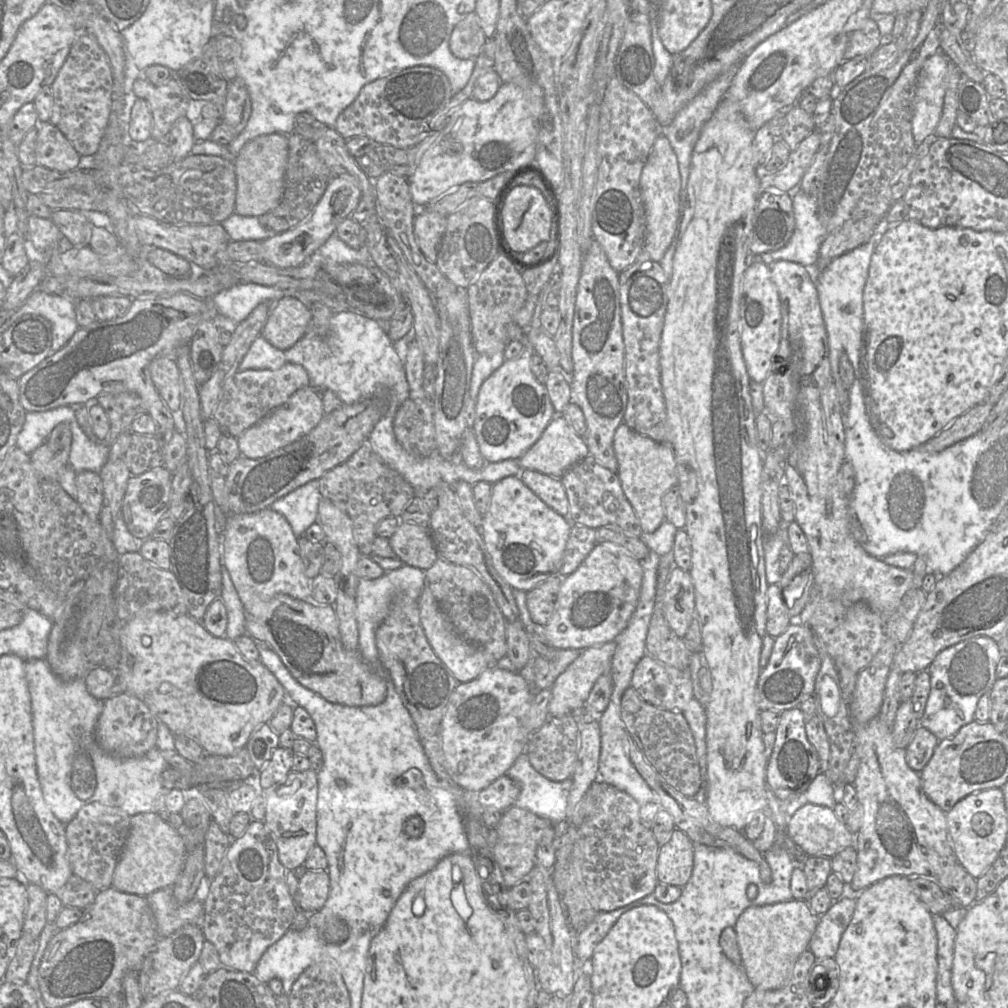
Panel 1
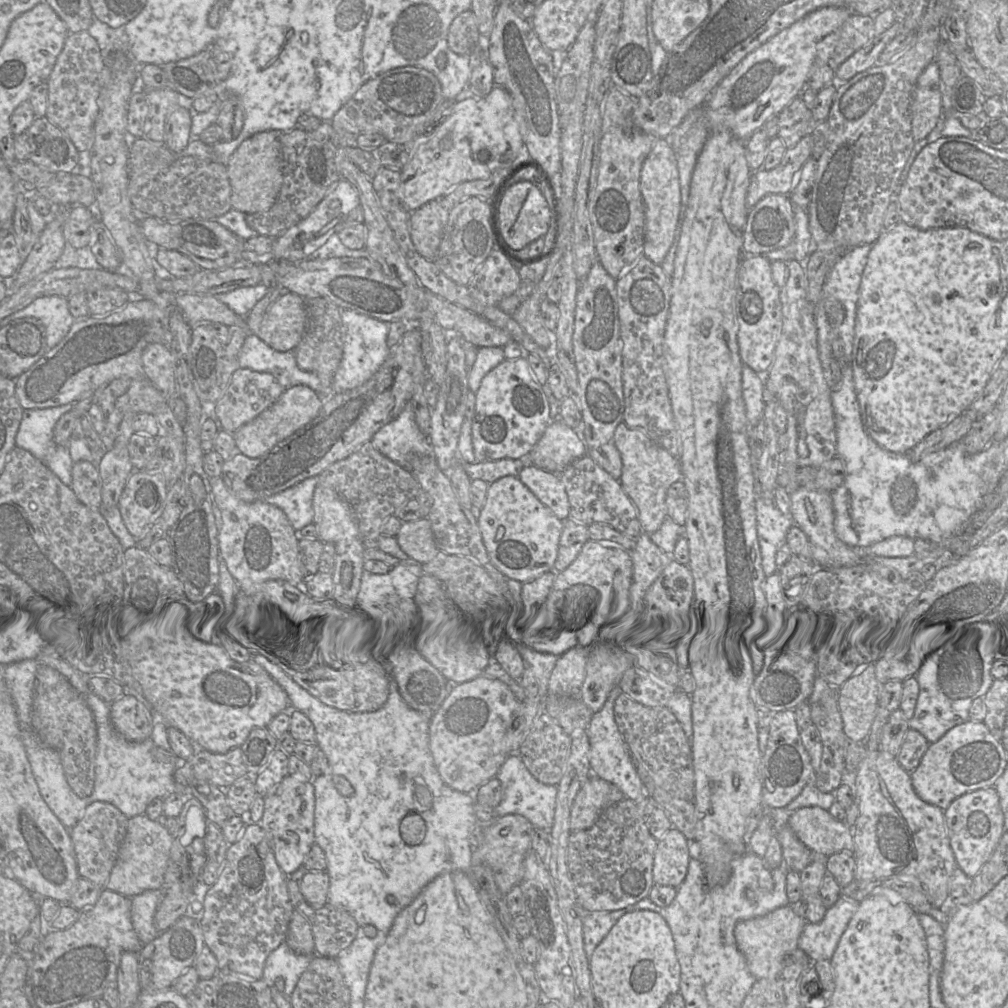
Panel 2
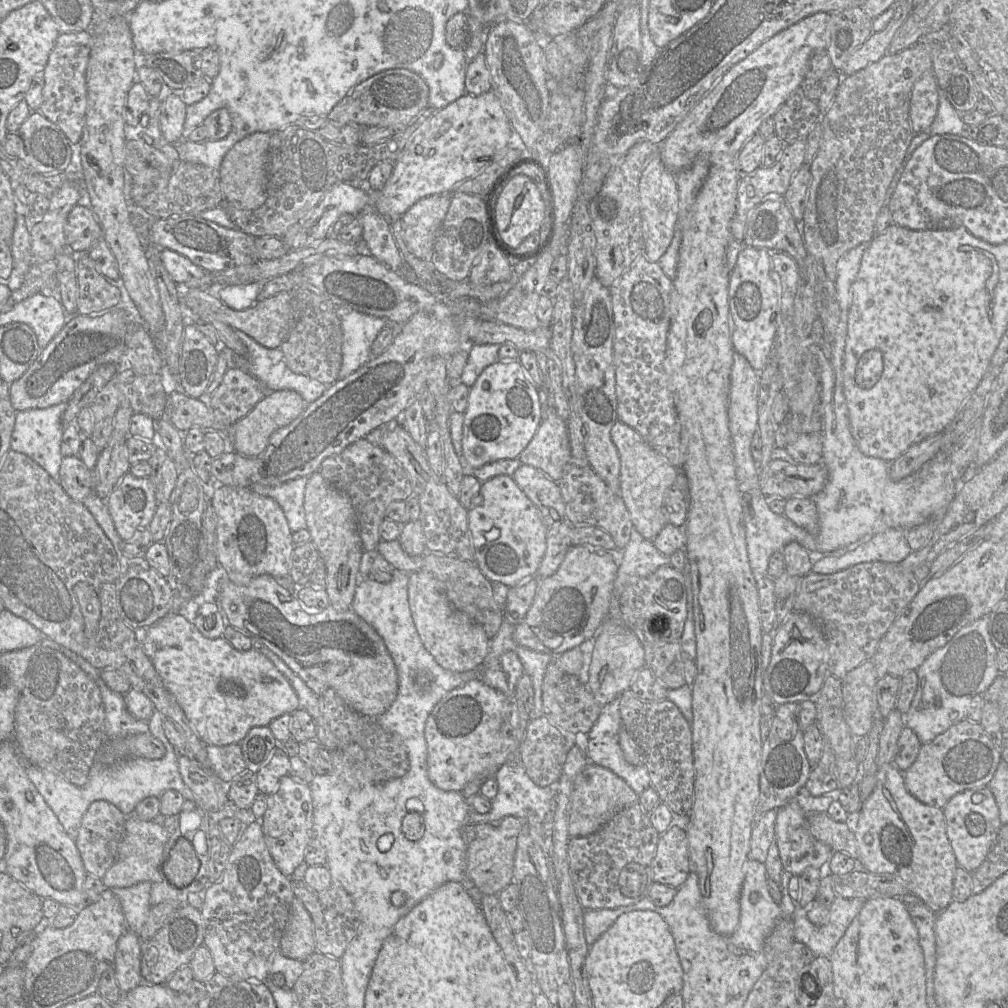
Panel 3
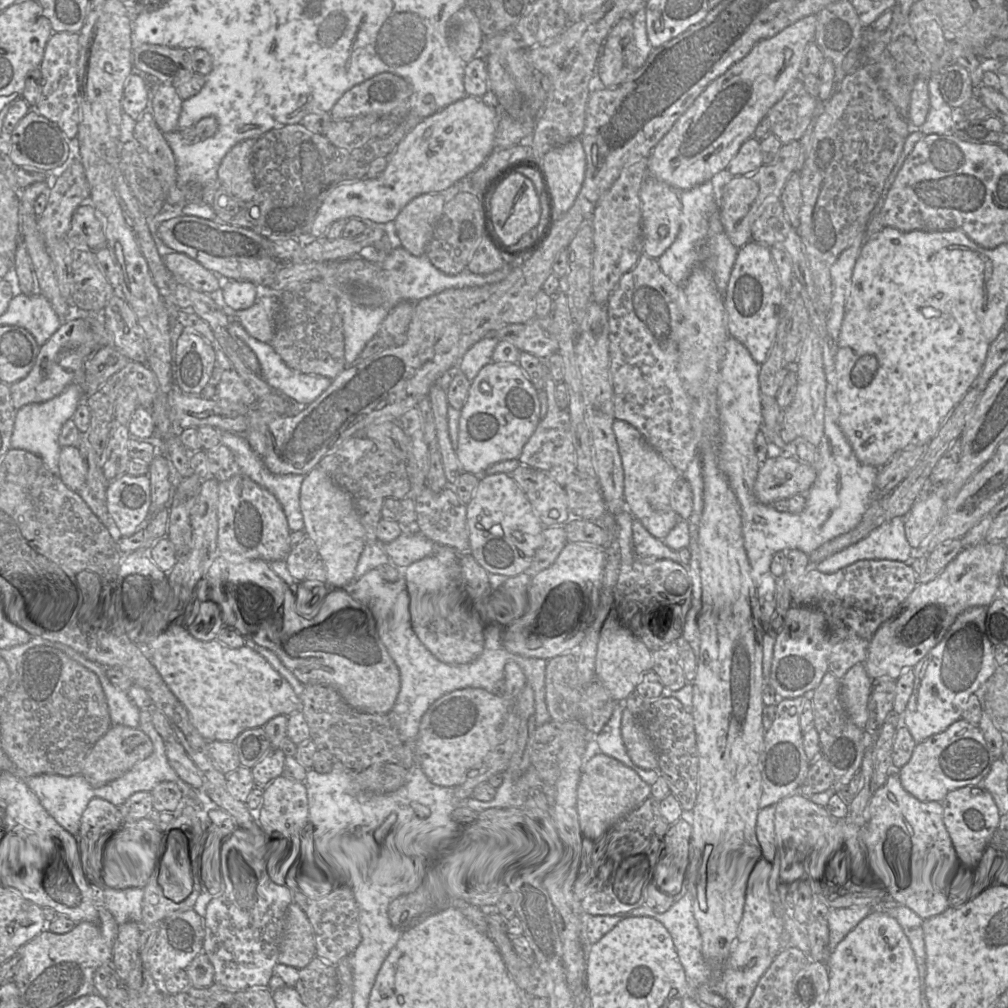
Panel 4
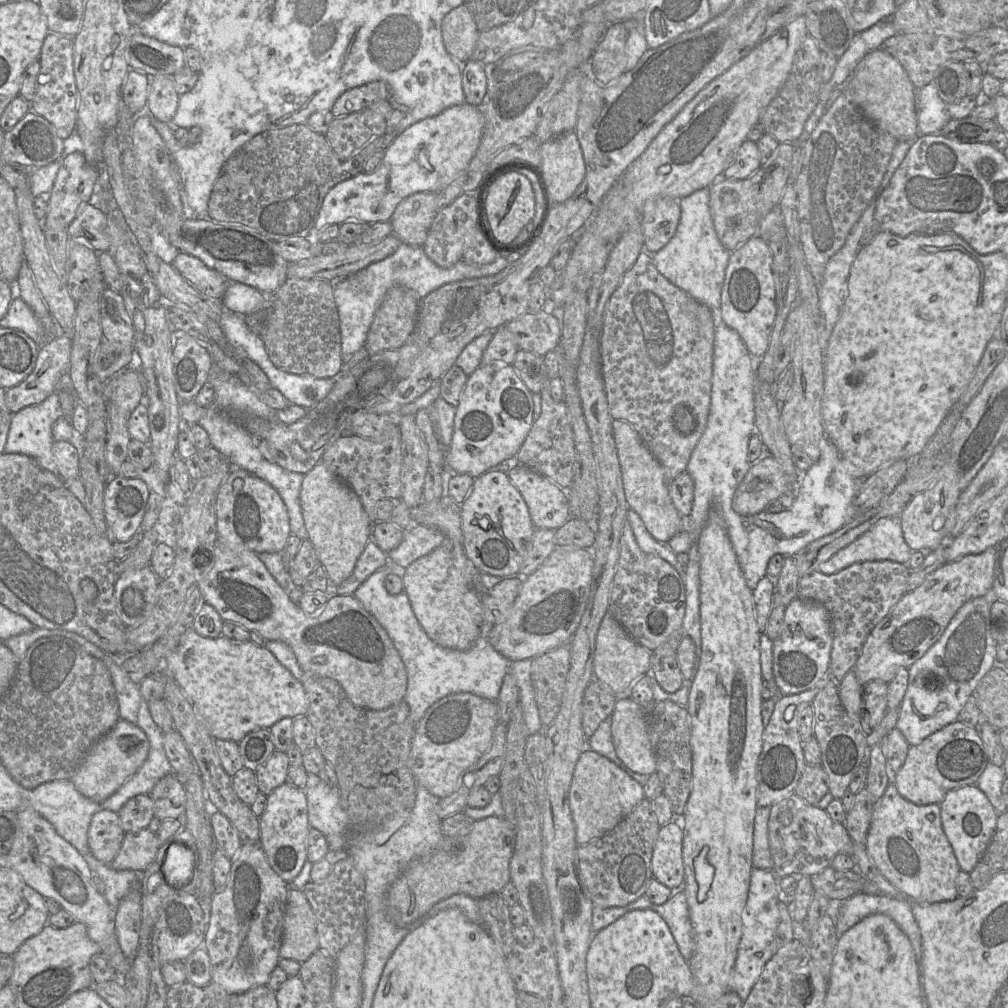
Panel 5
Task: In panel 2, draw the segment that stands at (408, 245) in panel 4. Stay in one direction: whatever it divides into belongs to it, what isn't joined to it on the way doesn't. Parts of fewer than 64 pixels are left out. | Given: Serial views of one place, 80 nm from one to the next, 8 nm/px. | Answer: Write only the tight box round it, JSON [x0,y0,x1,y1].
[410,199,449,262]

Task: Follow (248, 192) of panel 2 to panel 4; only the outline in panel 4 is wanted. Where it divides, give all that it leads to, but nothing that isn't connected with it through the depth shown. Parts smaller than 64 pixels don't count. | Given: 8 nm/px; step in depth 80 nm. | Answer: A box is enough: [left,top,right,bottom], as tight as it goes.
[218,139,256,202]

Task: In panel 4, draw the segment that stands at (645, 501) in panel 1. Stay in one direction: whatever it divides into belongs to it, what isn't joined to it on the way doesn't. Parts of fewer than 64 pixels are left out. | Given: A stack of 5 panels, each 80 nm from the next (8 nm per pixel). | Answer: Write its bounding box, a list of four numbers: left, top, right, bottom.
[612,419,682,541]

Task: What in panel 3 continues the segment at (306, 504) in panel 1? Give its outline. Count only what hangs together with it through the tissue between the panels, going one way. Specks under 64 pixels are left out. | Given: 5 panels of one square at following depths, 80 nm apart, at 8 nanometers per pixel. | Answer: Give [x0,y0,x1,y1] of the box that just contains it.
[251,477,308,533]

